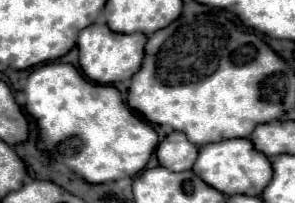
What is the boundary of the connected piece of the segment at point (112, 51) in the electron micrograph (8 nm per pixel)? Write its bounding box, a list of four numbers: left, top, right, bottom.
[76,23,146,85]

